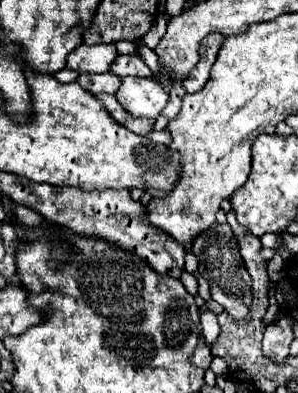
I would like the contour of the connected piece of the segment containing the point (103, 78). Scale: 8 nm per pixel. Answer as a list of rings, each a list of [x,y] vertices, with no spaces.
[[[85,73],[85,75],[79,75],[77,83],[85,91],[89,91],[93,95],[99,95],[99,93],[111,93],[111,95],[115,95],[117,89],[119,89],[119,85],[121,85],[121,79],[117,75],[113,75],[113,73],[101,73],[101,75],[87,75]]]

